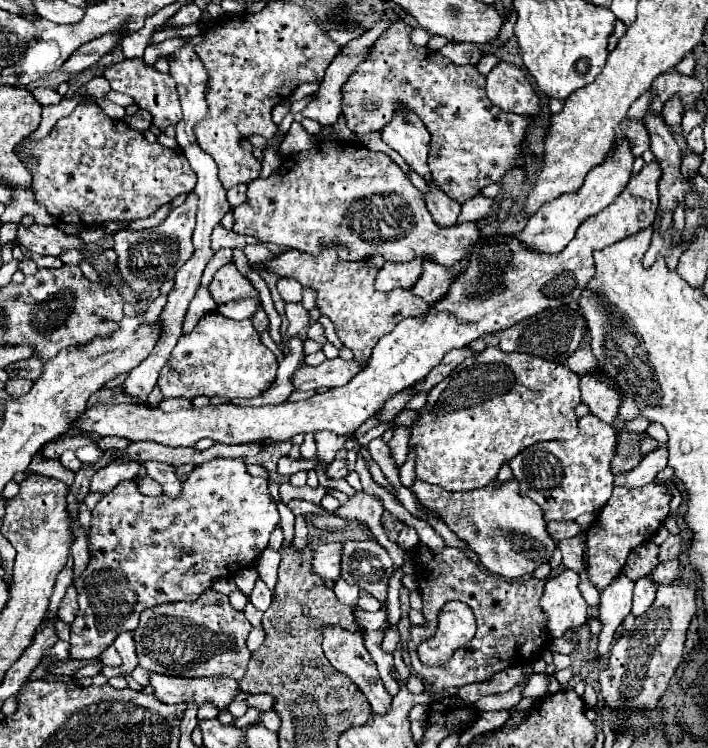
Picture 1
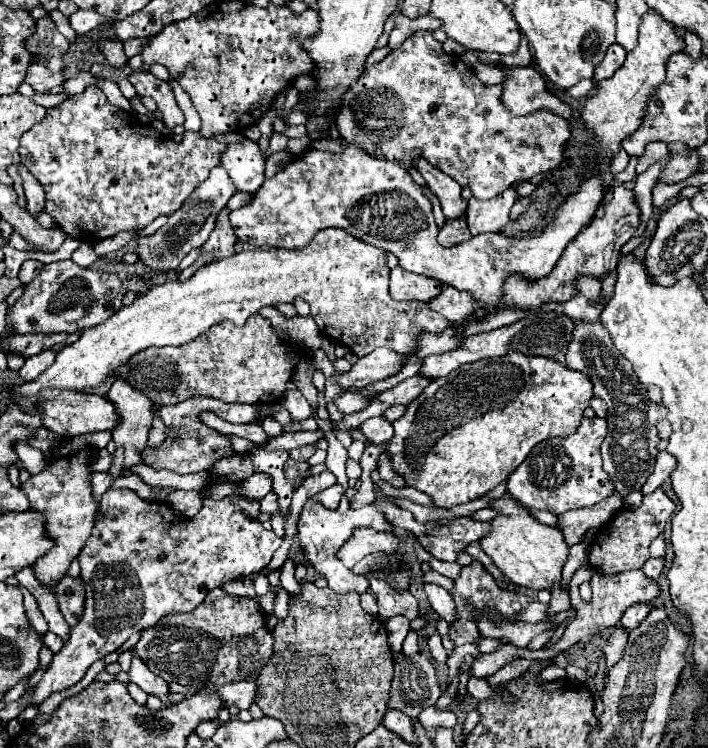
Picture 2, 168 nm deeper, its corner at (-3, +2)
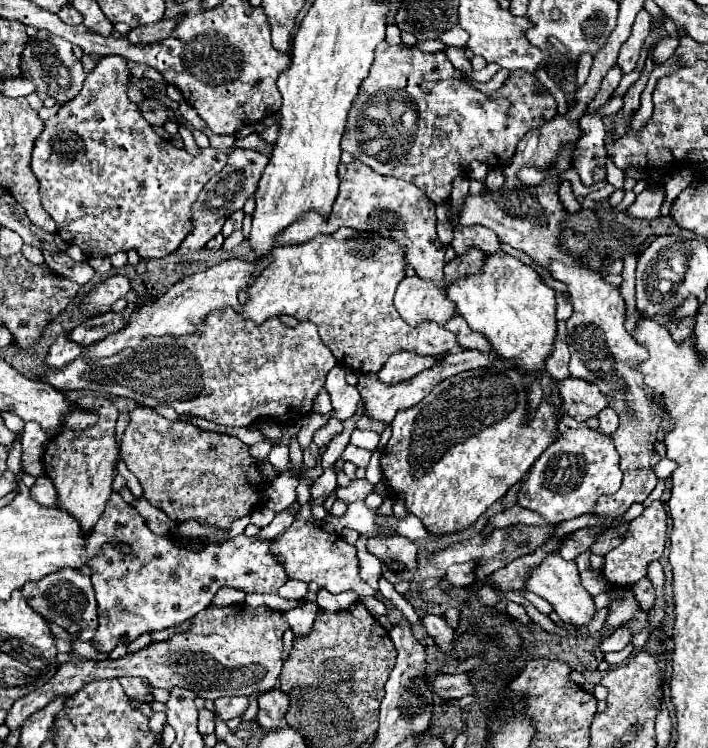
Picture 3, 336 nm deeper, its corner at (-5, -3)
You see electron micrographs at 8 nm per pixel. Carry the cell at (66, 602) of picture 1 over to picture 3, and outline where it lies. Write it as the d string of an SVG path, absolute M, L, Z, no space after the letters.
M65 567L63 571L55 571L55 575L47 575L35 583L25 583L23 585L23 595L27 597L29 605L43 615L45 619L61 625L63 629L69 631L69 635L89 641L95 635L97 627L97 601L93 593L91 579L81 575L77 569Z

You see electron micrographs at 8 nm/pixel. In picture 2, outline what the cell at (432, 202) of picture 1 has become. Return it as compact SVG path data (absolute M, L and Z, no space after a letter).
M461 218L461 222L445 222L445 226L439 230L439 244L449 248L449 246L457 246L465 240L471 238L471 232L467 228L465 218Z

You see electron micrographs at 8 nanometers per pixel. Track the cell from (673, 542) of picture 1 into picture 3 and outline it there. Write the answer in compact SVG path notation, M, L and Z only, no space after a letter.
M643 577L639 583L633 585L633 589L635 589L635 597L637 597L637 601L639 601L639 607L641 607L643 611L651 609L653 603L655 603L655 587L653 587L651 579Z

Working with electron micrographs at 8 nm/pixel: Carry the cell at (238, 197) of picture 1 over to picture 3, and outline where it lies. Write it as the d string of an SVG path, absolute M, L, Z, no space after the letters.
M235 211L235 215L231 215L231 217L227 217L227 221L225 221L225 225L223 225L223 235L227 237L227 235L231 235L233 231L237 231L237 229L241 229L241 221L243 221L243 211Z

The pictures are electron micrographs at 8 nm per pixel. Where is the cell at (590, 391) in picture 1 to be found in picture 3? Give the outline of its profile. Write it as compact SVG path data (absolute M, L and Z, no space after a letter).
M611 407L603 409L597 417L599 417L599 431L601 431L601 433L605 433L605 435L615 433L615 429L617 429L617 425L619 425L619 419L617 419L617 415L615 415L615 411L613 411Z

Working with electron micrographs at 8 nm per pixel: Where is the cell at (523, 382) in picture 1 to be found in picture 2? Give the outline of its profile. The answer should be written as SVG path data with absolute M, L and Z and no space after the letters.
M507 354L505 358L477 360L459 366L445 378L433 380L407 404L405 414L393 422L395 434L385 452L391 458L393 470L405 478L407 486L431 496L437 508L453 508L477 500L505 482L539 442L553 436L575 434L591 398L593 386L589 378L553 358Z

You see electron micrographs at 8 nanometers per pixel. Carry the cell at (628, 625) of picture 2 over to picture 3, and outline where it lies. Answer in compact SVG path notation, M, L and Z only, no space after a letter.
M619 627L619 629L615 629L607 639L603 639L601 641L601 651L603 653L607 653L607 651L621 651L629 641L631 641L631 629L629 627Z

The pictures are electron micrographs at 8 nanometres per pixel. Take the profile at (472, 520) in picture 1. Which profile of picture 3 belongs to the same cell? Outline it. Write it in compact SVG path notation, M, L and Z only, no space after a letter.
M549 553L541 561L541 565L537 565L529 573L529 577L525 581L525 589L539 595L539 597L543 597L545 601L549 601L563 623L585 625L585 623L589 623L589 619L595 613L595 605L593 605L591 595L581 587L581 579L579 579L579 571L577 571L575 561L565 561L557 553Z

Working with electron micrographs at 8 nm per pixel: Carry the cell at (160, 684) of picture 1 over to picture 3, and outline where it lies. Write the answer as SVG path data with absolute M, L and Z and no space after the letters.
M271 689L267 693L259 695L259 711L257 711L257 719L259 725L263 729L275 729L281 725L283 715L289 707L289 699L285 693L281 693L279 689Z

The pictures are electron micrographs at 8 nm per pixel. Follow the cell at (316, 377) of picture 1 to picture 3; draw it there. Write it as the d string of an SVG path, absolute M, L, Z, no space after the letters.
M395 353L387 359L387 363L381 367L379 381L387 383L387 385L395 385L399 381L411 379L413 375L417 375L423 369L429 369L437 363L437 357L421 357L415 353Z

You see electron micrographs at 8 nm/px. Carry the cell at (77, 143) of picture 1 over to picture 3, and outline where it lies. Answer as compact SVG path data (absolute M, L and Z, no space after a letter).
M107 55L107 57L99 59L99 63L93 69L93 73L87 75L85 85L79 91L79 95L75 99L67 101L59 109L59 113L55 117L51 117L49 121L45 121L45 129L37 137L35 149L33 149L31 169L33 169L35 177L41 183L41 203L45 207L45 211L55 219L59 237L63 241L67 241L69 245L77 245L87 257L109 257L109 255L113 255L117 251L125 251L127 253L129 249L137 249L137 253L141 257L159 259L159 257L165 257L171 251L175 251L181 245L181 241L185 239L185 235L191 231L191 205L195 203L195 199L201 193L201 189L205 187L205 183L227 165L227 155L235 149L235 145L229 147L229 149L225 149L225 151L219 151L215 147L207 147L207 149L199 149L197 155L191 155L185 147L179 149L179 147L171 145L167 139L163 139L157 133L153 133L153 129L149 127L149 123L139 115L139 107L129 101L129 97L127 97L129 81L131 81L131 75L129 75L129 67L127 67L127 59L123 59L119 55Z

